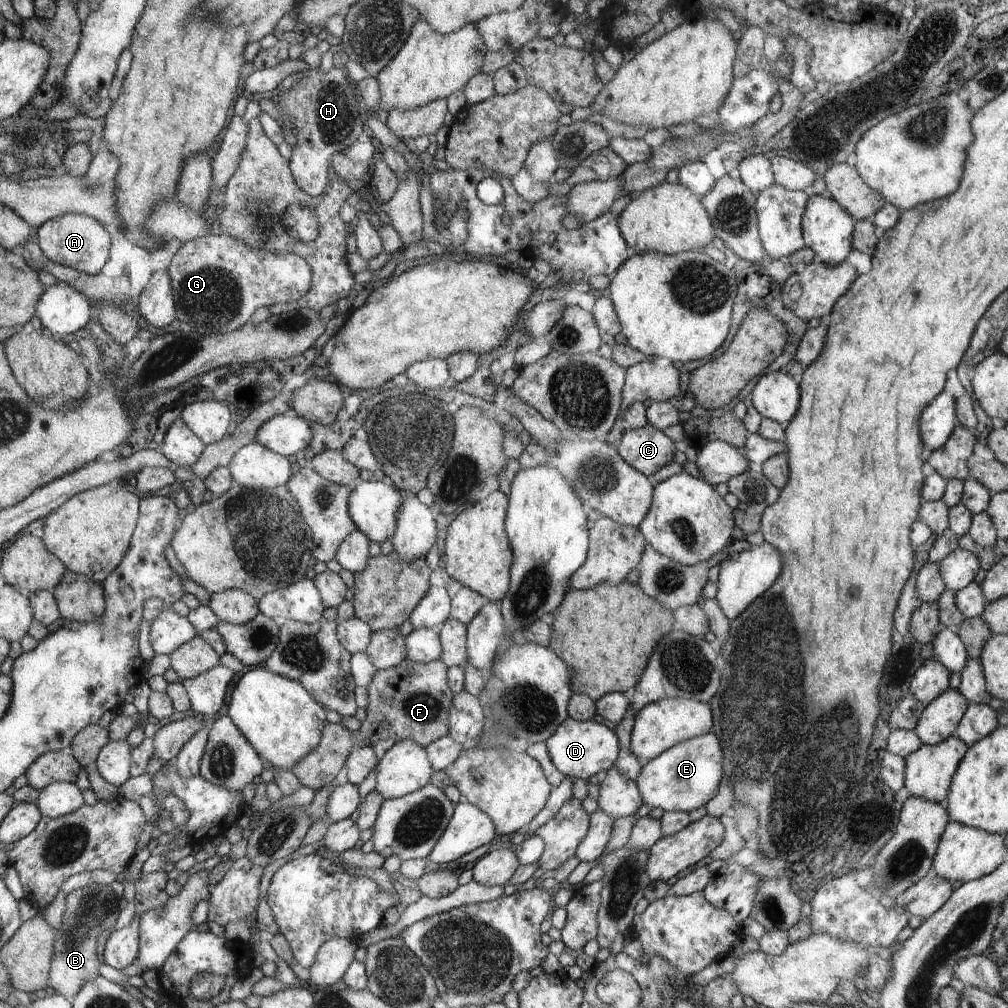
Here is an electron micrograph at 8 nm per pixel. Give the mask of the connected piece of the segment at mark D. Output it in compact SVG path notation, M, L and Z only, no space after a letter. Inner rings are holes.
M568 717L545 744L554 767L564 777L581 778L585 781L594 774L611 769L617 763L621 752L621 742L616 732L604 723L595 722L594 719L582 721Z

